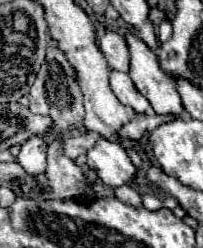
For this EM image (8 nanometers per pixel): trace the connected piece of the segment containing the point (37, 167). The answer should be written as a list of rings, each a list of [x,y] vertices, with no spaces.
[[[38,135],[30,137],[18,155],[18,163],[26,169],[30,175],[42,175],[46,171],[46,141]]]

